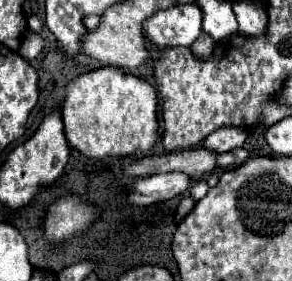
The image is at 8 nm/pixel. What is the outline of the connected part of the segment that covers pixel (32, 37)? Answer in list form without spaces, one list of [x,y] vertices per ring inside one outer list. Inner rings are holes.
[[[27,33],[21,41],[21,57],[25,57],[27,61],[35,59],[41,51],[43,51],[43,39],[37,33]]]

